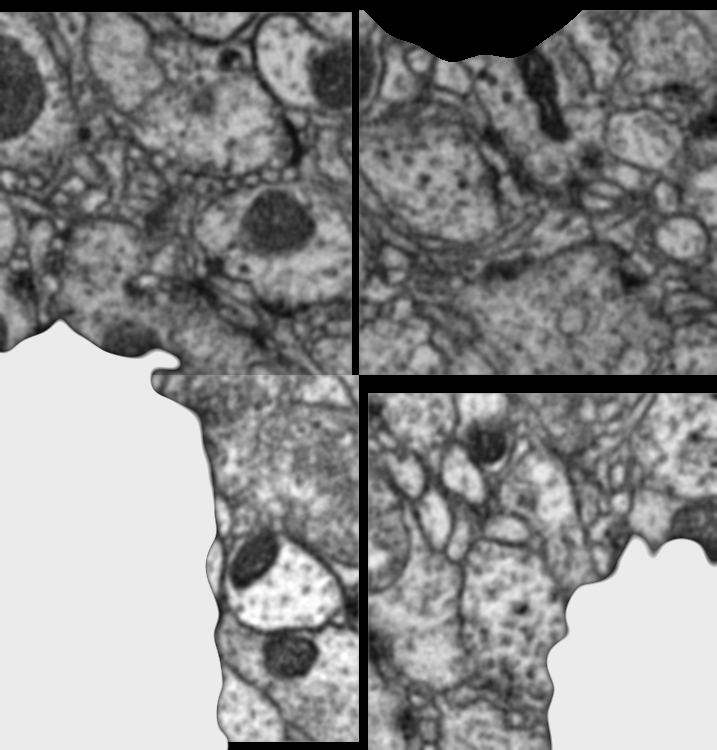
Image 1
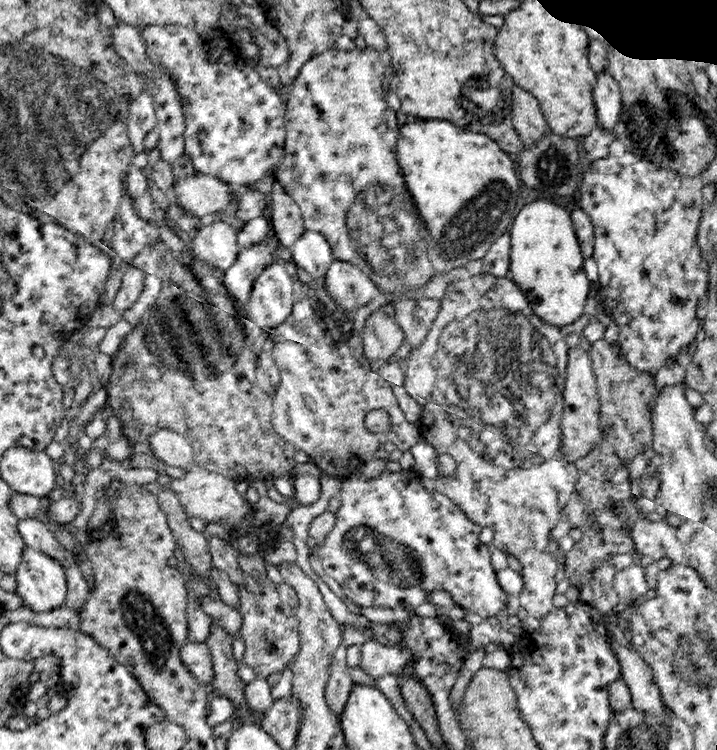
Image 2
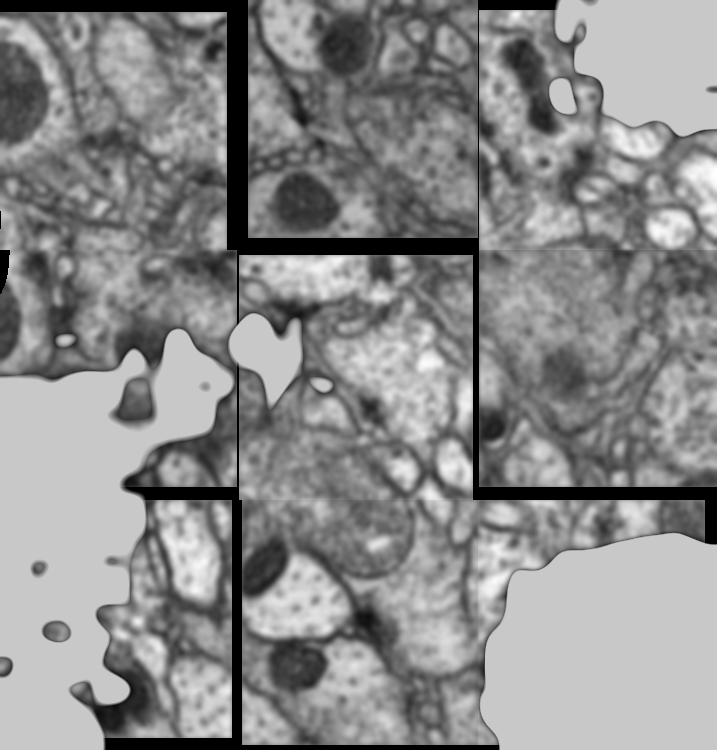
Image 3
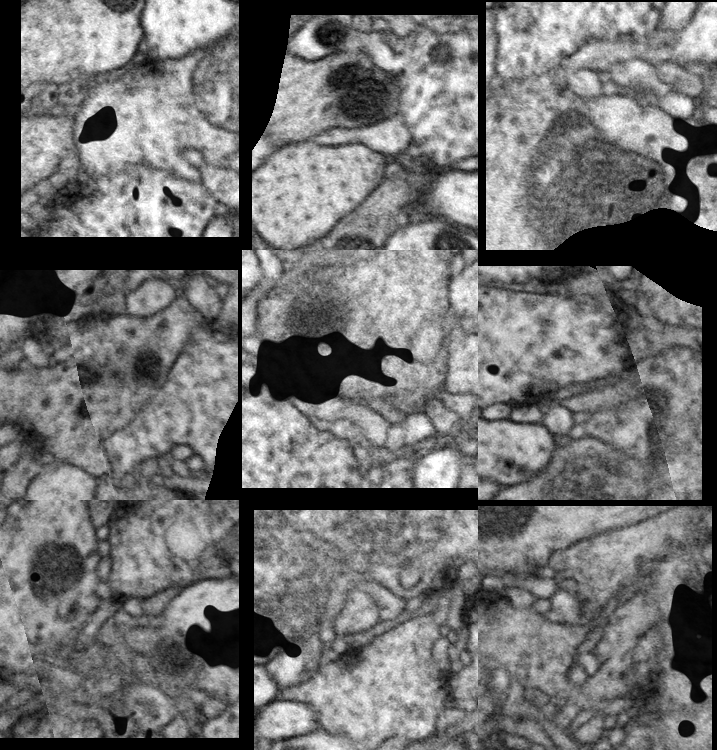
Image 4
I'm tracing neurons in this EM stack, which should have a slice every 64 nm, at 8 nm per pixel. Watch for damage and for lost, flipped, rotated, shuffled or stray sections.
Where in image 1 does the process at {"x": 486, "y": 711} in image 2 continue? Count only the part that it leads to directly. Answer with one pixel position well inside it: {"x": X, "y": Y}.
{"x": 116, "y": 50}

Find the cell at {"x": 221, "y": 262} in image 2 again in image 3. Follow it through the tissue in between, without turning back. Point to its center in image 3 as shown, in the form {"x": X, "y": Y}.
{"x": 540, "y": 467}

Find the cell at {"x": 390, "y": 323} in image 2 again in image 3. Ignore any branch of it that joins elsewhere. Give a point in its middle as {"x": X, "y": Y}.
{"x": 327, "y": 410}

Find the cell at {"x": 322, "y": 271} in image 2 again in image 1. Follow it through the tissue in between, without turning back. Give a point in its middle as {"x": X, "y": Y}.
{"x": 434, "y": 520}

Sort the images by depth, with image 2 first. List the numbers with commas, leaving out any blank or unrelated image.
2, 4, 3, 1

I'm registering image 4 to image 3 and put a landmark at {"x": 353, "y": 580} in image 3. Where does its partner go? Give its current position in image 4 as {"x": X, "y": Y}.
{"x": 192, "y": 60}

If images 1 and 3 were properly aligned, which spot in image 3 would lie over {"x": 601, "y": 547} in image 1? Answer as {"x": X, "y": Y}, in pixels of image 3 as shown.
{"x": 590, "y": 532}

